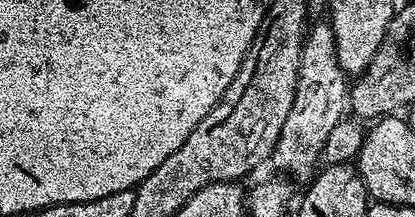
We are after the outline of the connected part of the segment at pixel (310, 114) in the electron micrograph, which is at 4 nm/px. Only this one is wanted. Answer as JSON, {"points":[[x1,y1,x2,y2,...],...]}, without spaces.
{"points":[[313,23,304,37,294,106,290,106,290,114,286,114,286,122,282,125,282,134,278,134,278,142,272,151,270,164,289,172,284,174,293,181,311,181,321,163,320,155,322,146,326,146,326,137,330,135,330,130,334,130,334,126,338,126,340,120,345,119,349,100,350,80,340,69,336,57,336,39,331,23]]}

